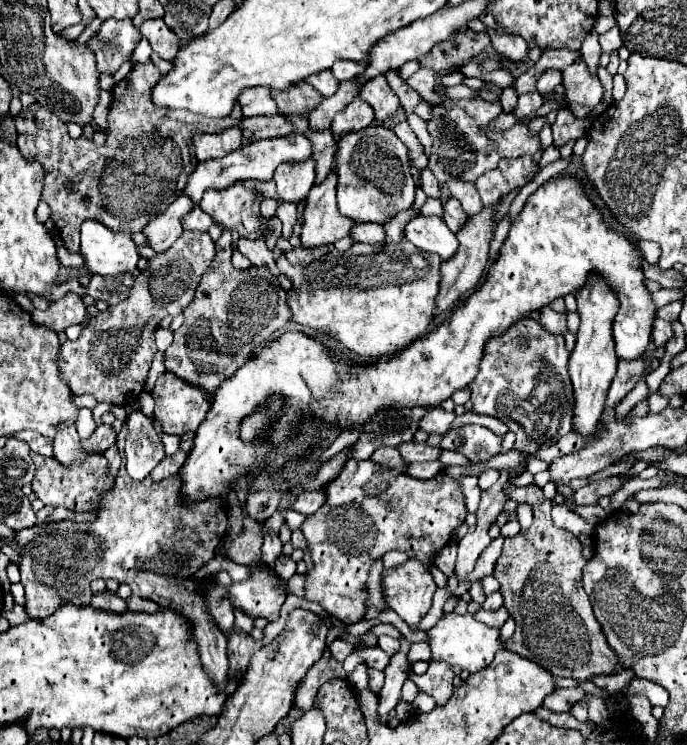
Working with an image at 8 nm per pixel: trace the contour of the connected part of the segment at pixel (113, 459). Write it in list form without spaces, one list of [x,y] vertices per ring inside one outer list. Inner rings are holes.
[[[116,445],[108,447],[104,451],[104,457],[108,459],[108,475],[114,479],[116,473],[118,473],[118,469],[120,469],[120,453],[118,453],[118,447]]]

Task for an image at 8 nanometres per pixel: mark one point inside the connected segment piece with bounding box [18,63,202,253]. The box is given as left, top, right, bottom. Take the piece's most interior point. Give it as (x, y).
(144, 165)

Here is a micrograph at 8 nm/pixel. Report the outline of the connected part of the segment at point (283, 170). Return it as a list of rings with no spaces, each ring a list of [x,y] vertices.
[[[314,159],[304,161],[302,165],[280,165],[274,173],[274,181],[278,185],[278,201],[290,201],[294,205],[306,201],[308,191],[314,185]]]

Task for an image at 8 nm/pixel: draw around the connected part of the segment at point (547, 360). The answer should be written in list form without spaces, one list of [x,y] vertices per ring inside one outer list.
[[[530,317],[486,343],[480,371],[468,387],[472,391],[472,411],[506,423],[508,429],[516,433],[514,449],[526,455],[548,449],[572,431],[574,389],[568,377],[564,337],[546,331]]]

